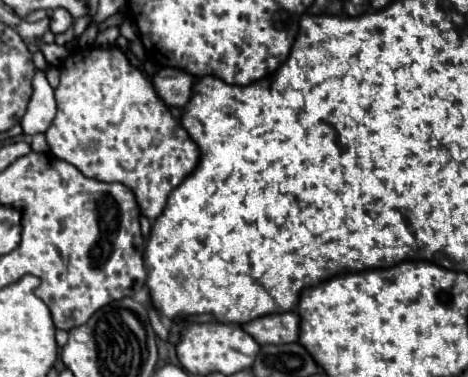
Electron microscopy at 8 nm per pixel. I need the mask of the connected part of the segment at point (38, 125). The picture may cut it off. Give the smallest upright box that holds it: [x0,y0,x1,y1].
[21,69,57,135]

